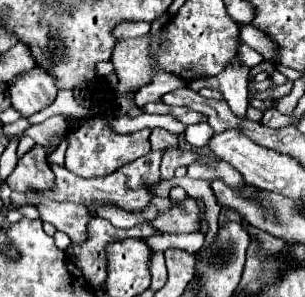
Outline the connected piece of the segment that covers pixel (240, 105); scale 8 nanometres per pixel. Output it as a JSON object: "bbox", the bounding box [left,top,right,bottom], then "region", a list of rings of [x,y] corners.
{"bbox":[191,54,250,118],"region":[[[238,54],[230,60],[230,64],[212,78],[197,78],[192,80],[191,89],[199,92],[202,88],[214,88],[224,94],[224,100],[232,108],[232,112],[240,118],[246,118],[246,74],[250,68],[246,68]]]}

